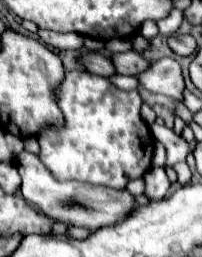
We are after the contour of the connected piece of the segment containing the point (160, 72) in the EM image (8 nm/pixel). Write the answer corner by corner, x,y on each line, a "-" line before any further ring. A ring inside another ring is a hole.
164,57
158,63
154,63
152,67
148,67
146,71
142,71
140,75
136,75
140,87
148,89
150,93
160,93
160,95
168,95
176,101
184,101
182,91
184,91
184,79
182,79
182,71
180,71
180,63
172,57

